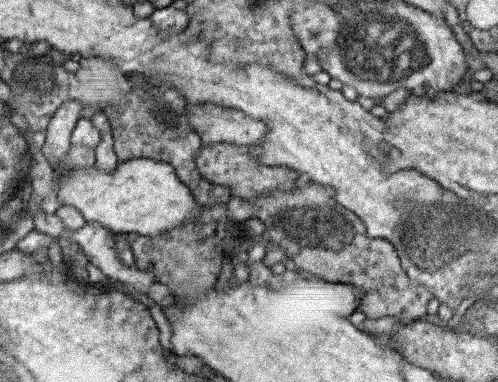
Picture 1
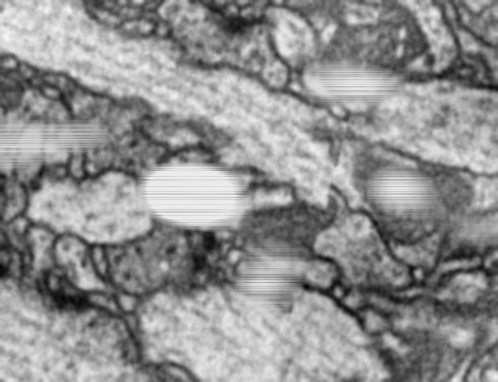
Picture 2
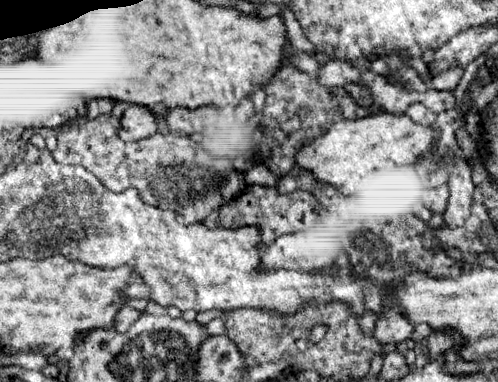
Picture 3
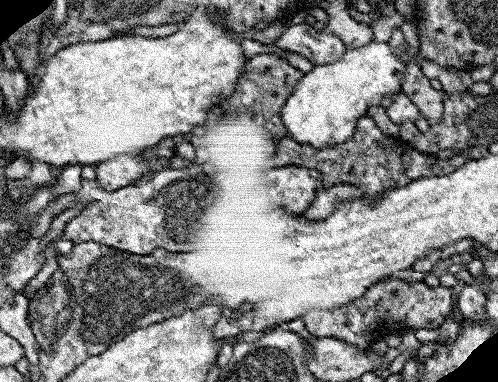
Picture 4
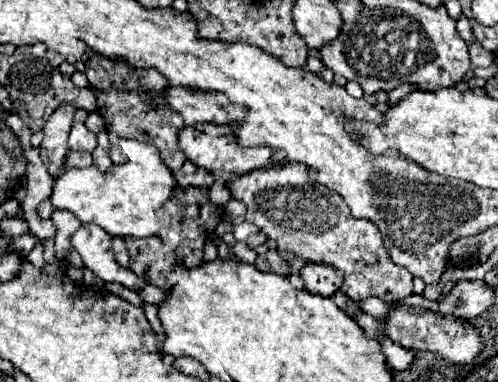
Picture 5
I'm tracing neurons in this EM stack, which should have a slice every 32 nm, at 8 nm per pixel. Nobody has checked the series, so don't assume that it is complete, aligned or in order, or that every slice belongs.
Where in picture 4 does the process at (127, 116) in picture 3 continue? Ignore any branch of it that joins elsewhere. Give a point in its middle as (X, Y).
(121, 170)

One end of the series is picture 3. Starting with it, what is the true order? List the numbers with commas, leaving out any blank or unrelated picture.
3, 1, 5, 2, 4

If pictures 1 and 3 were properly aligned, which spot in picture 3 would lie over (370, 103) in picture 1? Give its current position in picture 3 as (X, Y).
(150, 308)

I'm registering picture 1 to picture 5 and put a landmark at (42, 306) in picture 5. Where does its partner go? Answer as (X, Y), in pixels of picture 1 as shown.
(46, 303)

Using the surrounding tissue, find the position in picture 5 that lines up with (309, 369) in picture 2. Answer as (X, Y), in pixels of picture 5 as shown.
(306, 373)

